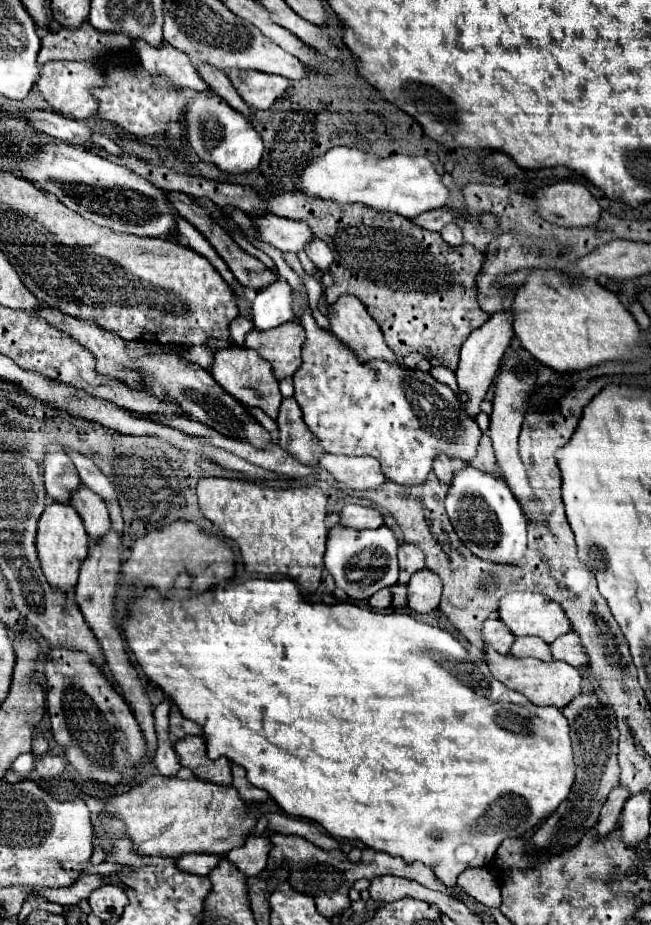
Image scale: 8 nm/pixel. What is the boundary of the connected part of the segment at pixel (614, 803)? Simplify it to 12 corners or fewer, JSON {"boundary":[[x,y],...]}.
{"boundary":[[618,785],[608,795],[596,831],[608,835],[620,819],[630,797],[628,787]]}

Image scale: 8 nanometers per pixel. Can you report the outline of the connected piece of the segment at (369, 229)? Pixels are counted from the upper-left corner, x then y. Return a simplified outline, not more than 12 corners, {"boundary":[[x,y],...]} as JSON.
{"boundary":[[96,155],[162,191],[306,221],[398,359],[456,371],[484,255],[364,205]]}

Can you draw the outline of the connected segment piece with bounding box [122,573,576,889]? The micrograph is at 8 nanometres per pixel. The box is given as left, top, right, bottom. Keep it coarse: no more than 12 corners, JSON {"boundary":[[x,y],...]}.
{"boundary":[[290,579],[134,597],[210,759],[448,889],[568,797],[556,707]]}

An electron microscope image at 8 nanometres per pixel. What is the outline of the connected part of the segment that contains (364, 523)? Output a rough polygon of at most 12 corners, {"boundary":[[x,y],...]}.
{"boundary":[[348,503],[340,523],[352,529],[378,529],[384,517],[376,507]]}

